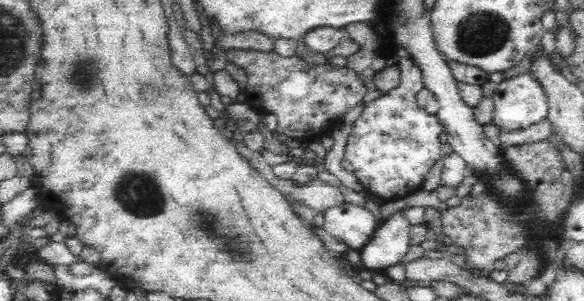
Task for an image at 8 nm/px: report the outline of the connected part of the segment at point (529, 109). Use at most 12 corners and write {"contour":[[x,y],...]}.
{"contour":[[528,71],[500,82],[492,123],[528,129],[547,118],[547,99]]}

